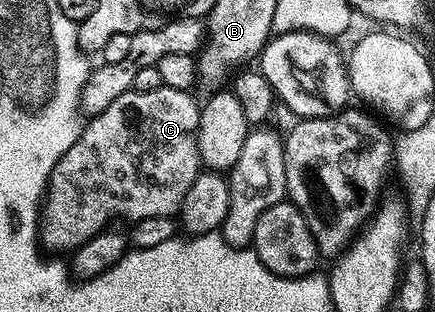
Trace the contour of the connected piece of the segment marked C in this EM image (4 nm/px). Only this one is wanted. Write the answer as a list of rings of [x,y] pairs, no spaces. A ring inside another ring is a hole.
[[[162,84],[156,91],[136,91],[131,89],[129,93],[120,95],[116,103],[109,107],[104,107],[102,113],[93,114],[83,124],[82,134],[76,139],[76,143],[62,154],[60,163],[56,165],[50,176],[50,184],[44,198],[44,206],[40,214],[40,237],[44,242],[45,248],[50,249],[67,249],[73,251],[82,246],[88,239],[96,236],[100,230],[107,228],[117,217],[127,217],[130,223],[140,219],[148,219],[152,215],[164,215],[165,217],[174,217],[179,212],[184,203],[184,195],[188,195],[188,187],[198,177],[200,170],[203,168],[202,155],[198,150],[198,124],[200,123],[200,101],[194,98],[193,92],[185,93],[176,91],[172,87]]]

